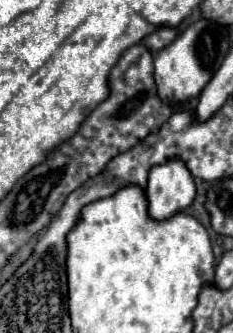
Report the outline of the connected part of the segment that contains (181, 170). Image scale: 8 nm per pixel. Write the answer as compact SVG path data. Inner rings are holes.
M167 161L163 165L155 165L149 173L149 185L145 195L149 201L149 217L155 221L165 221L193 203L193 175L181 161Z

